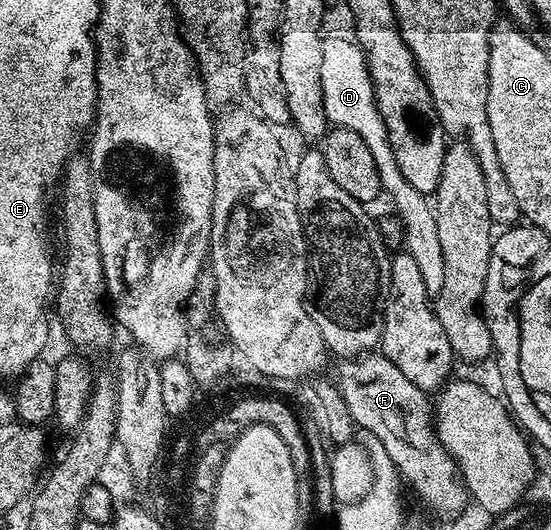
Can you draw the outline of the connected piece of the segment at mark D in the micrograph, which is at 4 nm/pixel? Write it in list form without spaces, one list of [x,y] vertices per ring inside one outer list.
[[[327,35],[322,38],[320,81],[324,113],[332,126],[361,135],[365,147],[369,147],[373,163],[377,167],[377,175],[383,184],[382,192],[391,196],[391,201],[399,212],[397,220],[403,227],[402,244],[405,251],[413,255],[428,294],[434,295],[441,291],[441,282],[445,279],[445,259],[441,256],[441,239],[437,239],[435,210],[428,194],[417,191],[417,187],[412,187],[409,179],[401,175],[401,167],[397,167],[397,159],[393,159],[393,149],[387,138],[385,123],[375,102],[375,85],[367,70],[363,50],[350,36],[347,37]]]

